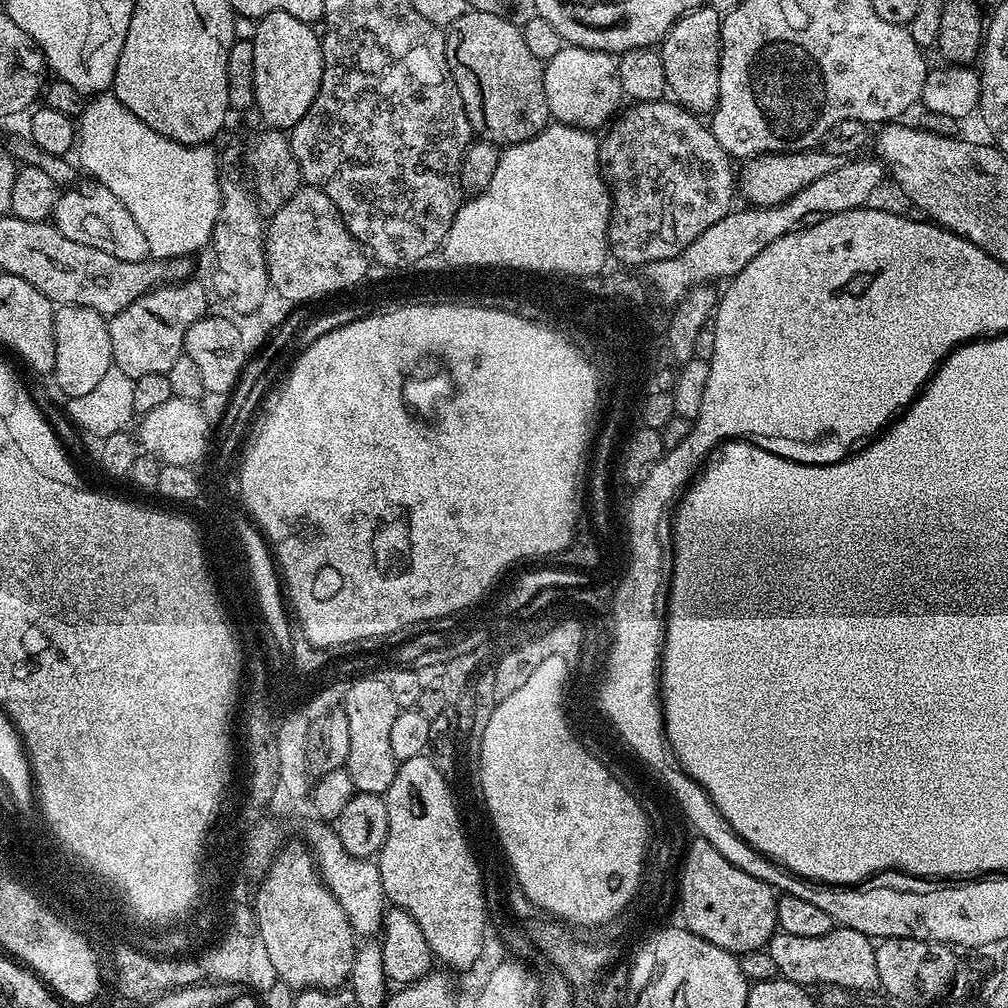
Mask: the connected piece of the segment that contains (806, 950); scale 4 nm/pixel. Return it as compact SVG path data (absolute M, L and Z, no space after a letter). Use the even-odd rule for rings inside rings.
M833 926L818 938L801 938L778 930L769 938L766 950L774 958L777 973L795 984L845 988L853 994L872 994L868 992L882 984L878 978L876 944L866 934L858 934L858 930Z

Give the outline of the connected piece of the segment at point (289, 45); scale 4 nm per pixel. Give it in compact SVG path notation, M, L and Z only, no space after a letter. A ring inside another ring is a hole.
M271 12L265 16L259 17L258 23L260 24L256 28L256 33L250 36L252 45L254 46L254 98L256 99L254 108L255 111L260 111L260 116L265 120L267 127L272 130L291 130L296 123L302 118L302 114L306 114L306 110L310 110L310 106L314 102L314 98L318 94L320 89L320 83L322 82L322 74L324 73L324 46L321 37L316 36L317 29L311 24L302 22L298 18L294 18L290 14L285 12Z

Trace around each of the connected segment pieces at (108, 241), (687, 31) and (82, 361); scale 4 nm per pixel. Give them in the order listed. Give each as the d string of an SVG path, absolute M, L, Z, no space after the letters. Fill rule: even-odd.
M89 183L88 192L79 192L79 187L72 186L68 192L59 197L56 202L54 213L54 223L56 229L66 238L71 238L74 242L82 242L82 246L94 246L94 250L106 250L106 254L114 254L114 258L125 260L126 262L138 262L149 259L148 247L146 246L146 234L142 234L142 229L138 227L138 222L106 190L101 184Z
M704 4L688 12L667 32L659 47L669 93L681 107L696 115L709 115L718 100L718 66L722 14Z
M65 304L55 309L54 346L56 347L54 379L57 386L65 392L65 397L81 396L94 390L94 386L102 382L106 370L114 367L108 320L86 306Z

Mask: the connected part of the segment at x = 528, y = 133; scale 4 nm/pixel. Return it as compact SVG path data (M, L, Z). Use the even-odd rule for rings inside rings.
M469 10L462 14L462 18L447 25L444 41L450 74L458 86L458 94L462 94L472 131L479 139L488 140L497 146L507 146L526 142L548 127L550 113L544 85L545 61L534 58L534 53L526 46L523 31L517 25L502 18L494 18L494 14Z

